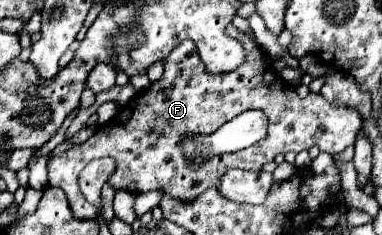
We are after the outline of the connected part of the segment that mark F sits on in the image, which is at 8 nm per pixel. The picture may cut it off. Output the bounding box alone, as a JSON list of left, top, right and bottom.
[48,25,362,219]

